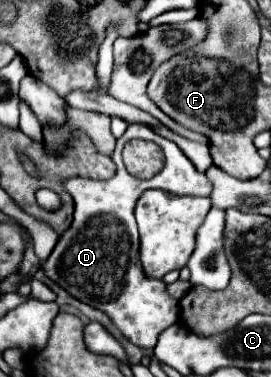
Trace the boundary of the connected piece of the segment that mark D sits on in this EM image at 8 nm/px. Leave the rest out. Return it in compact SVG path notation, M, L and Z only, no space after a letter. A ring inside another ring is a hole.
M129 124L125 134L117 140L113 162L117 172L111 180L89 180L69 178L63 186L75 200L75 214L71 226L61 234L51 256L43 264L45 274L65 288L73 298L105 312L115 328L133 344L141 348L155 348L157 338L163 330L179 320L181 308L167 292L163 280L151 280L143 274L139 262L139 234L133 216L133 208L139 196L147 188L165 188L177 196L209 196L211 184L205 174L197 172L185 154L175 148L173 142L155 134L149 126ZM131 138L151 140L161 146L165 154L165 166L159 174L149 180L139 180L127 174L121 162L121 150Z

